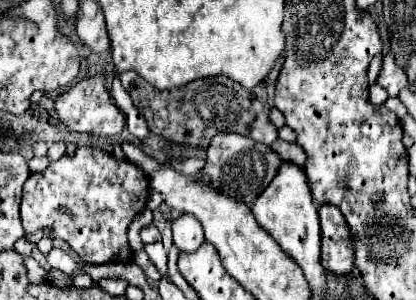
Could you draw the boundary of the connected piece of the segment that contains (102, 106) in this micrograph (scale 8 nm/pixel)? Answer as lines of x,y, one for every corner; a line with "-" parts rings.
101,75
83,79
75,83
73,87
65,89
63,93
57,95
55,99
55,109
59,113
59,119
67,125
67,129
77,131
77,133
93,133
93,135
117,135
123,131
125,125
125,115
121,109
111,101
107,89
105,89
105,79

